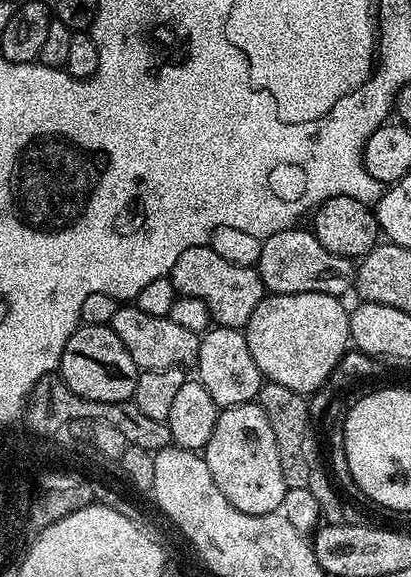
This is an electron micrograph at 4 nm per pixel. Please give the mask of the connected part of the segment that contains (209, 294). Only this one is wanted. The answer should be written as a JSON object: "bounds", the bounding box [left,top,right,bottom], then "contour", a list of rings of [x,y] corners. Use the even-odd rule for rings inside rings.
{"bounds":[169,245,265,328],"contour":[[[210,245],[185,249],[185,253],[177,257],[177,265],[173,265],[169,278],[179,295],[205,301],[212,320],[220,327],[246,328],[249,317],[253,317],[253,309],[265,298],[265,288],[255,267],[232,265],[217,257]]]}

